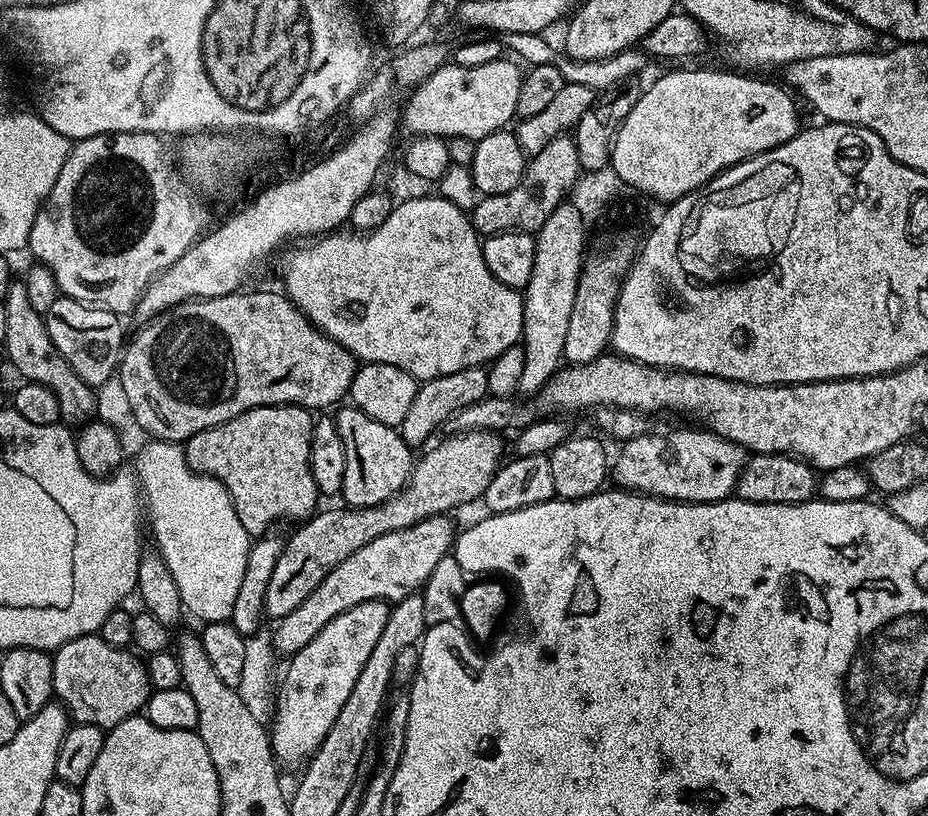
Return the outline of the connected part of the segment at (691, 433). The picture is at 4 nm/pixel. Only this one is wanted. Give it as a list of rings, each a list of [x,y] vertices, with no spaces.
[[[696,426],[680,428],[677,432],[655,432],[649,430],[642,436],[623,441],[620,453],[615,453],[610,476],[617,480],[621,489],[654,496],[661,500],[674,500],[686,504],[713,504],[716,500],[729,499],[736,491],[736,483],[748,461],[749,453],[742,446],[722,438],[717,432],[701,430]]]

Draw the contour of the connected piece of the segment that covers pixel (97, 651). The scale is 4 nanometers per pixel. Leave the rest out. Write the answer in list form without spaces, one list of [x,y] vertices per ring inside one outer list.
[[[83,636],[66,642],[61,648],[55,649],[52,656],[52,691],[55,699],[68,709],[69,717],[78,724],[93,724],[105,730],[111,730],[123,720],[137,715],[148,703],[150,685],[148,669],[139,655],[133,654],[128,648],[114,648],[99,636]]]

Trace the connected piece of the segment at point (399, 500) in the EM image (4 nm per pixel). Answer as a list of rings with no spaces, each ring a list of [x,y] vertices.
[[[481,430],[478,432],[456,432],[449,440],[441,442],[437,448],[429,447],[424,457],[417,459],[412,466],[412,473],[408,481],[404,483],[404,488],[398,494],[394,494],[386,502],[378,506],[369,508],[349,508],[339,506],[333,512],[317,511],[299,525],[300,528],[291,537],[285,539],[284,549],[274,562],[274,574],[270,574],[270,586],[266,586],[266,602],[264,603],[265,617],[278,622],[290,610],[302,606],[306,598],[326,578],[326,574],[334,566],[346,562],[354,550],[362,550],[366,542],[374,542],[374,538],[382,538],[382,534],[390,534],[394,530],[406,530],[418,522],[422,522],[431,516],[443,516],[451,513],[451,508],[456,508],[459,504],[468,504],[471,500],[479,501],[484,495],[486,486],[490,486],[490,478],[500,469],[504,456],[504,440],[499,431]]]

